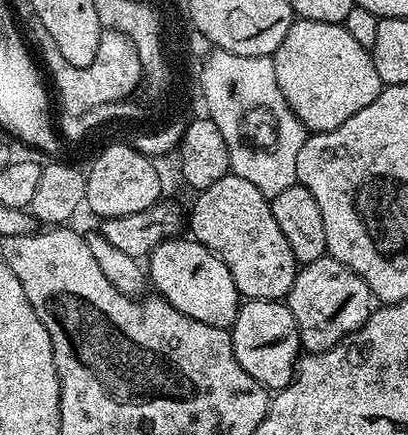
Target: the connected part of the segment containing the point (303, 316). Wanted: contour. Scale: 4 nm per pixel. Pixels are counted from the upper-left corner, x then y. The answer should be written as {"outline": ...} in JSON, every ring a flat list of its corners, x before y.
{"outline":[[324,254,316,261,303,263,292,281,292,289,284,300,296,317,302,351,327,351,356,333,368,321,372,296,368,285,356,273,332,256]]}

